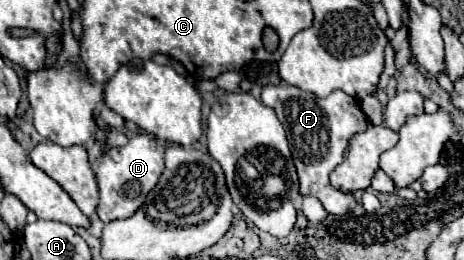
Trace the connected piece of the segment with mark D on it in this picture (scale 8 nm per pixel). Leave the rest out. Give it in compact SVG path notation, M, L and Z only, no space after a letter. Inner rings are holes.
M140 131L124 147L110 149L96 165L96 179L100 189L98 217L104 223L130 217L144 203L148 191L156 185L162 171L164 171L164 145L158 137Z

